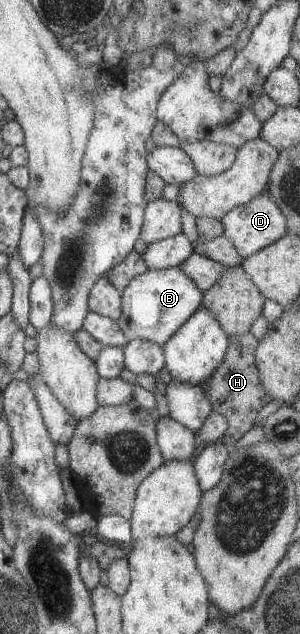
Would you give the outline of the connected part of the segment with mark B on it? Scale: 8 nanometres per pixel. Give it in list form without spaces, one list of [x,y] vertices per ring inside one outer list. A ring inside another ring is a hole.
[[[178,267],[162,270],[146,269],[142,274],[133,277],[121,292],[122,313],[116,319],[118,328],[128,341],[139,338],[160,346],[202,303],[202,293]]]

